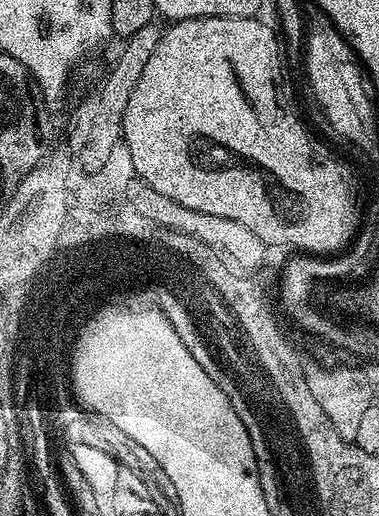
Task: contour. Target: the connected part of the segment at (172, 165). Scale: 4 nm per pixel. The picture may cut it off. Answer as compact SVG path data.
M260 17L182 19L173 22L169 27L163 32L157 48L142 70L138 85L135 85L134 91L130 94L129 104L124 109L124 143L129 147L130 160L133 161L138 175L144 179L146 185L152 186L163 196L170 197L170 200L176 201L178 205L196 210L200 214L236 221L239 225L250 229L250 232L260 237L262 241L274 241L278 247L291 247L297 252L311 253L313 256L328 257L333 253L343 252L353 241L348 235L356 220L353 186L350 185L345 170L337 166L337 163L333 163L332 159L328 159L328 156L316 147L316 139L310 141L307 137L305 120L300 111L296 112L296 107L292 104L287 89L284 88L285 56L282 54L282 43L277 32L275 30L272 32Z

